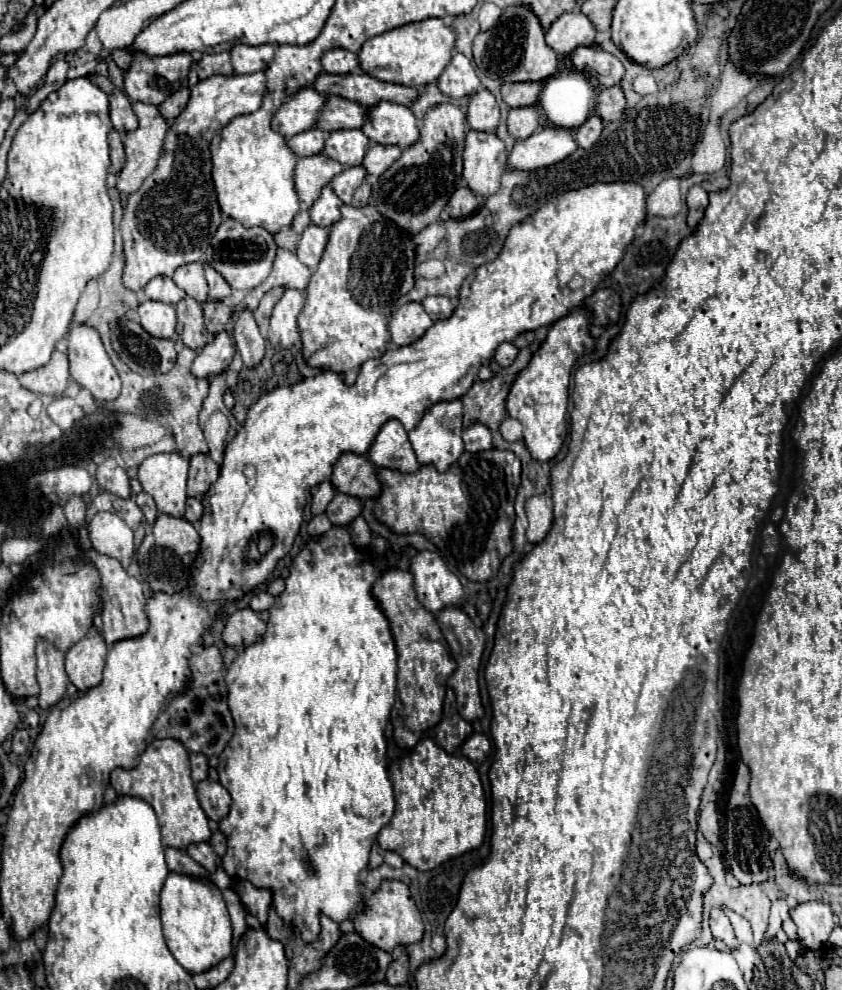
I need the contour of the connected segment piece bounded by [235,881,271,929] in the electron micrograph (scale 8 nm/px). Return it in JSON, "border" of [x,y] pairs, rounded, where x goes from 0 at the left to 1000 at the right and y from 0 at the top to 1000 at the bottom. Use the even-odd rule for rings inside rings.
{"border":[[[284,890],[279,898],[281,898],[284,906],[286,906],[286,912],[293,916],[293,920],[296,920],[298,924],[303,924],[303,926],[308,928],[310,936],[315,938],[319,914],[322,914],[322,902],[315,900],[315,898],[300,896],[296,890]]]}

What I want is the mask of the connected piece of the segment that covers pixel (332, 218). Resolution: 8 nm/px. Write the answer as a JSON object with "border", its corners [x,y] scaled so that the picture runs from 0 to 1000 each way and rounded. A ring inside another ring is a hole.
{"border":[[[384,189],[379,201],[367,209],[369,225],[376,229],[393,229],[398,223],[403,223],[405,207],[405,201],[393,193],[393,189]]]}

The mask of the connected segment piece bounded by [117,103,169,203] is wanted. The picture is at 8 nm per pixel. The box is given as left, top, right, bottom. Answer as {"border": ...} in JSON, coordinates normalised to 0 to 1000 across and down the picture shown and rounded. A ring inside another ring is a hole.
{"border":[[[158,104],[158,112],[160,112],[160,116],[165,120],[165,128],[148,136],[148,157],[151,157],[151,163],[148,163],[148,169],[141,175],[141,181],[139,181],[139,191],[144,193],[146,205],[148,205],[151,197],[163,193],[167,189],[170,181],[175,177],[179,177],[179,173],[184,171],[184,165],[186,165],[191,148],[194,148],[194,140],[196,140],[196,136],[201,132],[198,120],[194,120],[194,116],[189,116],[189,110],[184,106]]]}

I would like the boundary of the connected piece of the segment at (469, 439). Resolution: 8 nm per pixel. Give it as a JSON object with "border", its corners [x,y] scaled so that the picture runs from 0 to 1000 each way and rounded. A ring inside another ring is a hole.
{"border":[[[564,427],[564,429],[555,431],[555,433],[550,433],[548,443],[552,447],[552,456],[569,458],[569,456],[583,454],[583,435],[571,427]]]}

